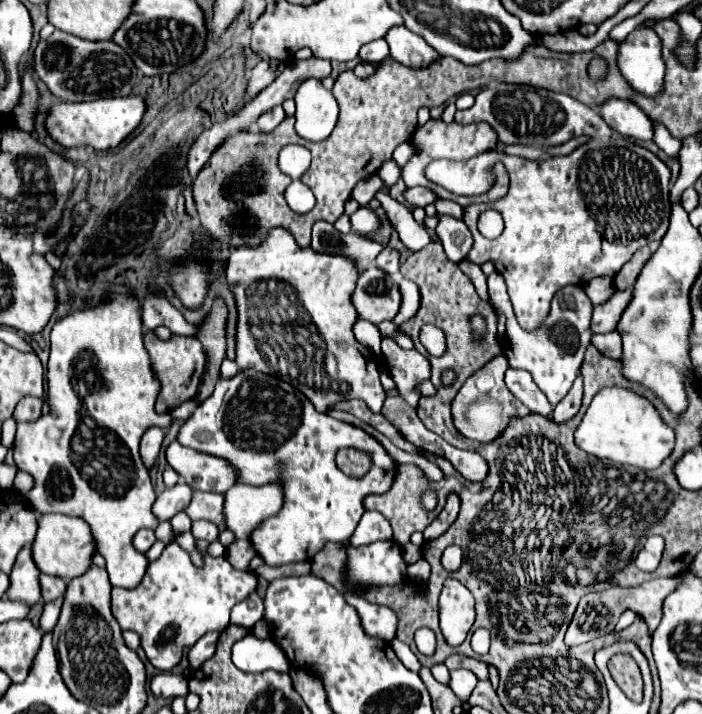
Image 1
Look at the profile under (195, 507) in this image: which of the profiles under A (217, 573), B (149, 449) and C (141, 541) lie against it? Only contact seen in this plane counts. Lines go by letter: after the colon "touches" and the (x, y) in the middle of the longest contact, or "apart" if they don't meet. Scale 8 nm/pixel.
A: apart
B: apart
C: apart

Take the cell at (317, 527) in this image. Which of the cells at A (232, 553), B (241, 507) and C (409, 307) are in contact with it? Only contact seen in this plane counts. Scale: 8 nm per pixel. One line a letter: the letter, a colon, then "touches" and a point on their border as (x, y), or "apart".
A: touches (252, 547)
B: touches (269, 515)
C: apart

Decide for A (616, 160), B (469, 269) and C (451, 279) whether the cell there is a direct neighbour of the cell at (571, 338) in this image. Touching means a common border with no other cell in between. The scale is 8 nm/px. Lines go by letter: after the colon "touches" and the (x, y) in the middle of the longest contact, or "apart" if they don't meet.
A: touches (513, 307)
B: touches (486, 289)
C: touches (492, 306)

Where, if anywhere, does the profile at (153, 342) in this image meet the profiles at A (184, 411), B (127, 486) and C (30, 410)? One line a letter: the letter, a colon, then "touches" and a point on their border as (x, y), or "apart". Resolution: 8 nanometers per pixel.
A: touches (181, 403)
B: touches (155, 374)
C: apart

